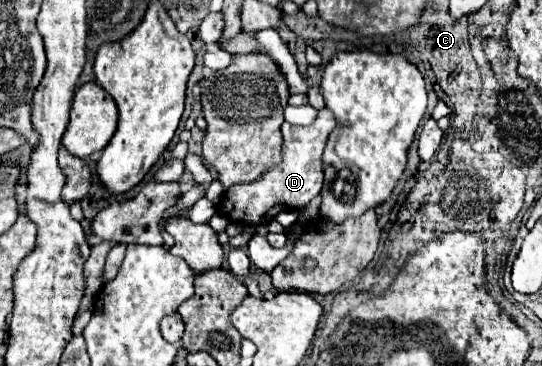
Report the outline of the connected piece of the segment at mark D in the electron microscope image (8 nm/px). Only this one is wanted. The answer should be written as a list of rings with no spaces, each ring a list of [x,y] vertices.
[[[328,108],[320,110],[318,118],[308,126],[294,126],[294,124],[284,122],[282,124],[284,148],[282,148],[280,166],[276,166],[276,170],[270,170],[264,178],[256,182],[238,184],[226,190],[218,204],[218,214],[226,216],[230,222],[240,224],[240,226],[248,226],[248,224],[260,226],[274,220],[282,210],[304,208],[312,198],[320,194],[322,180],[324,180],[322,178],[322,150],[334,126],[336,122]]]

